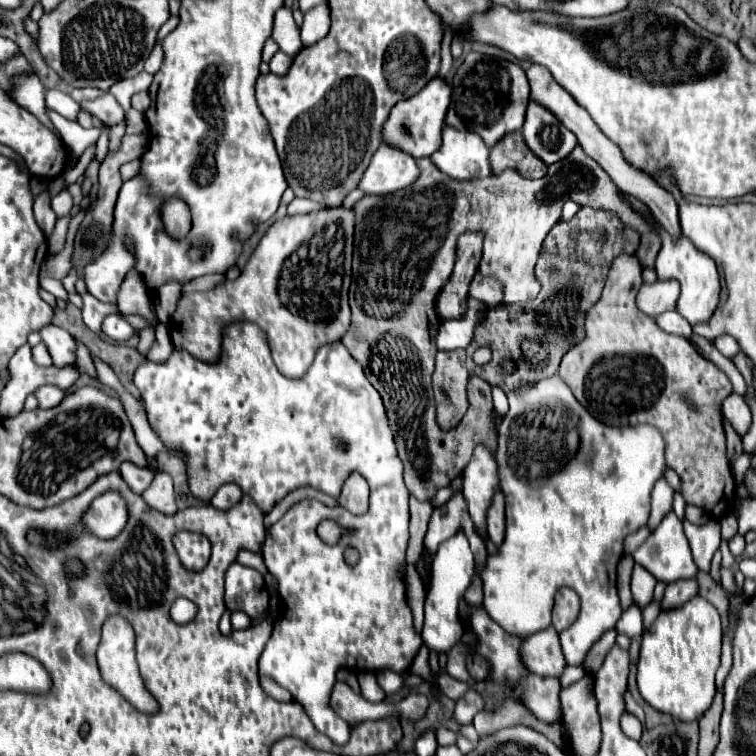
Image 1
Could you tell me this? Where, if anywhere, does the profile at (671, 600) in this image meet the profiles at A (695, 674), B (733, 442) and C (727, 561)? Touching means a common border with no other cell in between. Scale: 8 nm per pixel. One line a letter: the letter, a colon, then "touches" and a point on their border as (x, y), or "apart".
A: touches (680, 606)
B: apart
C: apart

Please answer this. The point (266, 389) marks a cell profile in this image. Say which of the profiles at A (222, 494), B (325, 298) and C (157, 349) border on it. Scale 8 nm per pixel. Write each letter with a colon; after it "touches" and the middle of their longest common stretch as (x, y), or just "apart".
A: touches (224, 484)
B: touches (267, 344)
C: touches (160, 362)

